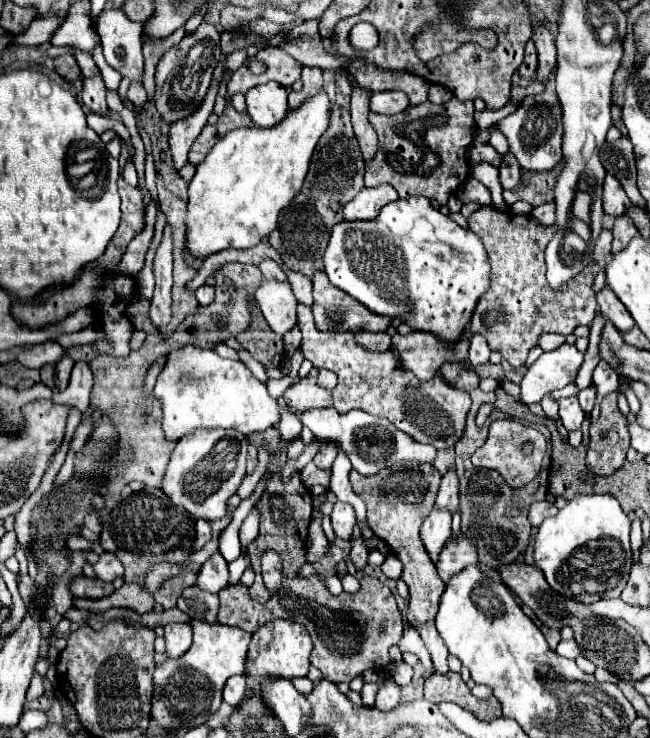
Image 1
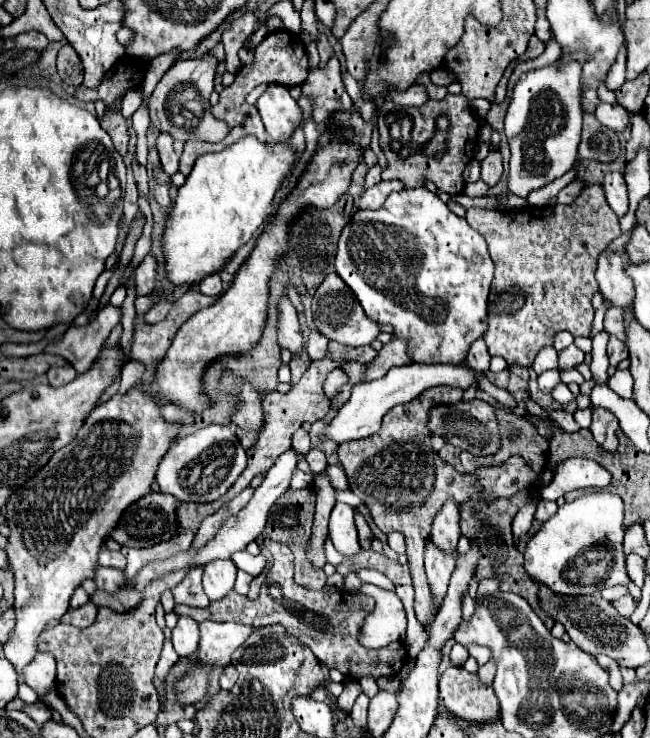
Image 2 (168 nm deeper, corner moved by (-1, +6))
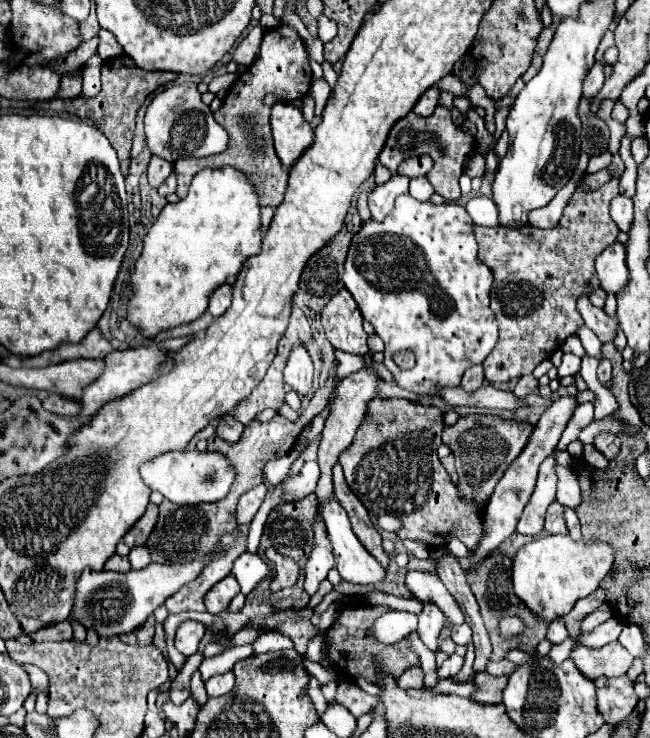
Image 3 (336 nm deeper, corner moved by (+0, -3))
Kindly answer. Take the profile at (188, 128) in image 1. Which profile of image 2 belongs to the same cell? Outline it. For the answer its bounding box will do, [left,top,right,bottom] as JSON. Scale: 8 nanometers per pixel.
[156,134,184,176]

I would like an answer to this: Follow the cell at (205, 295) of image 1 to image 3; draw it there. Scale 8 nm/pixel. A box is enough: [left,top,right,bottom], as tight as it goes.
[209,283,231,317]

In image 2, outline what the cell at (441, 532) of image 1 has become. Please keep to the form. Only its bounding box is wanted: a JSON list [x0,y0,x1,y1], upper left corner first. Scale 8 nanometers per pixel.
[424,538,456,604]

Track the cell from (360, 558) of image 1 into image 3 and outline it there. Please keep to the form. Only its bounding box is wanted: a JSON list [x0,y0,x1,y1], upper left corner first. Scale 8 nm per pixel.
[333,463,391,567]

